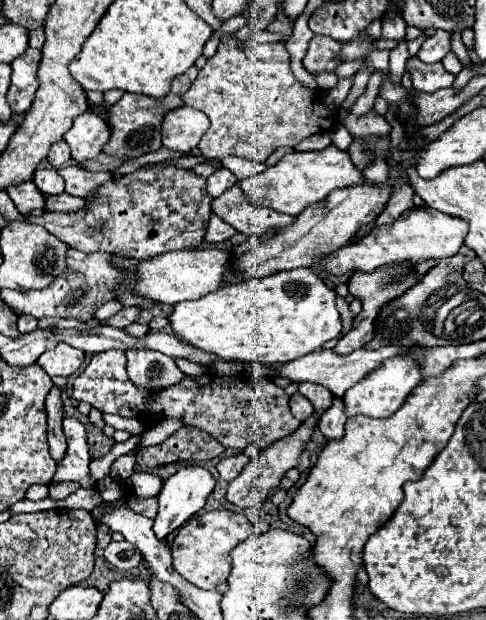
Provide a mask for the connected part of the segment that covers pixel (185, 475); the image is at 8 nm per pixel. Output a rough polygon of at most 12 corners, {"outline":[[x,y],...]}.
{"outline":[[182,467],[162,485],[152,531],[164,539],[204,507],[210,471]]}

